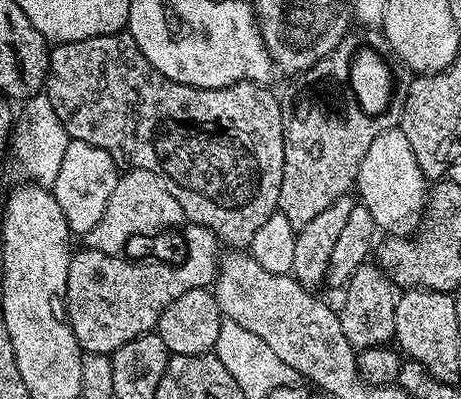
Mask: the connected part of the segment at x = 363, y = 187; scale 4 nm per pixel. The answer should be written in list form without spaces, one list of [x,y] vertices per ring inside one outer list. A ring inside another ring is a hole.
[[[402,128],[385,129],[383,133],[376,135],[376,139],[372,139],[372,147],[368,147],[368,153],[364,155],[358,168],[356,197],[364,207],[368,207],[368,211],[372,211],[375,226],[379,230],[387,229],[387,234],[410,235],[419,228],[428,205],[428,179],[420,171],[416,155],[412,155],[412,147],[408,147],[408,139],[404,139]]]

